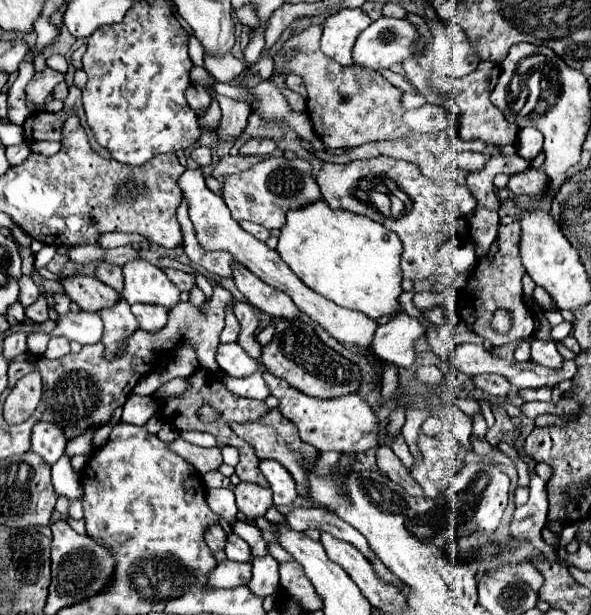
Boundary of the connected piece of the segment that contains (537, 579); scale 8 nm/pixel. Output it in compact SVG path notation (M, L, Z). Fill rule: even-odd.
M520 563L520 565L514 565L512 569L516 569L516 577L522 577L532 589L540 591L540 587L544 583L544 577L540 575L540 571L532 563Z

